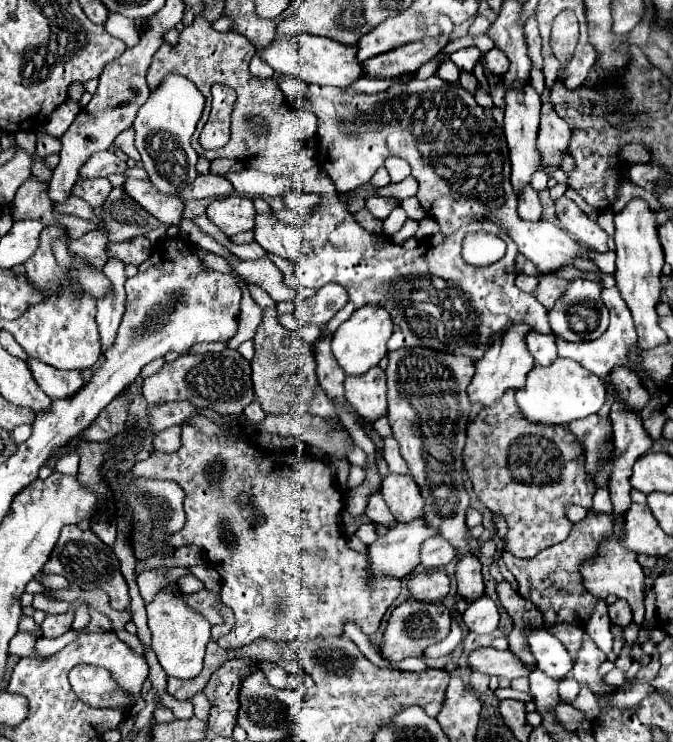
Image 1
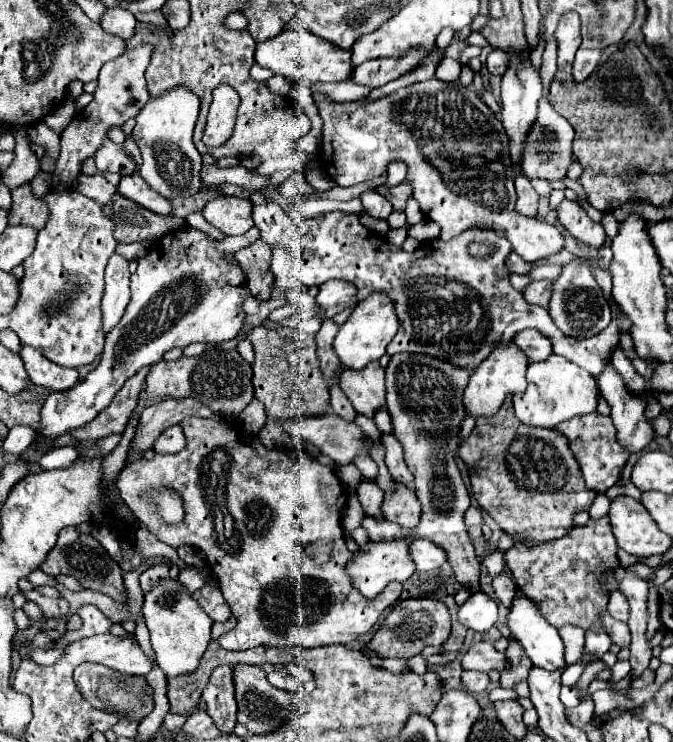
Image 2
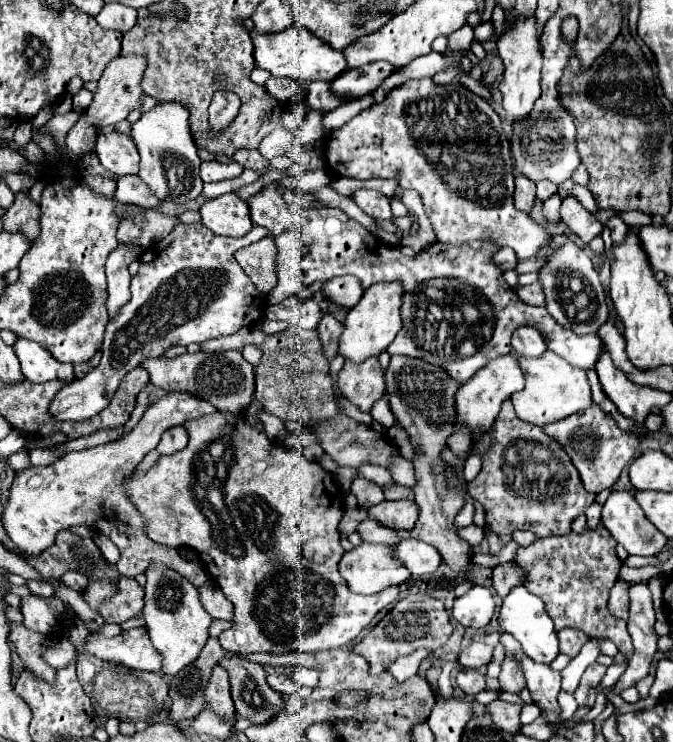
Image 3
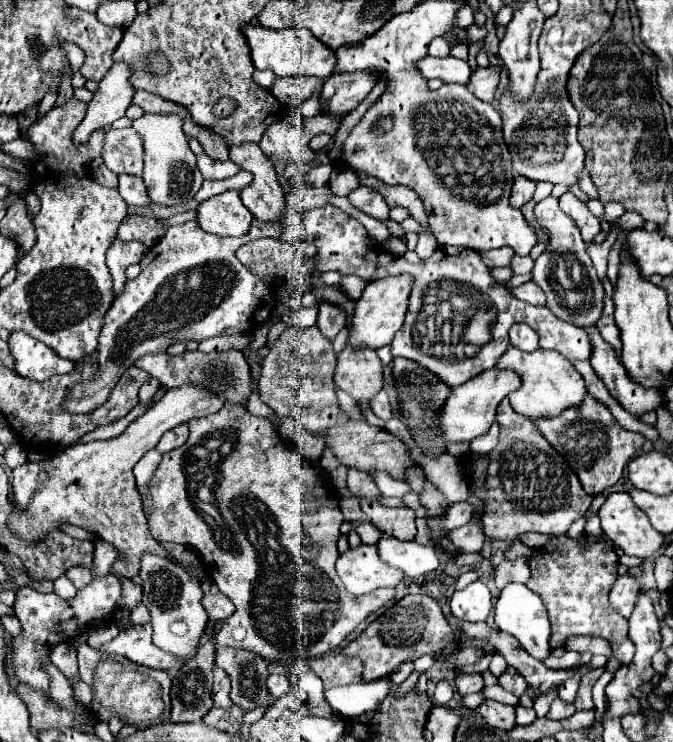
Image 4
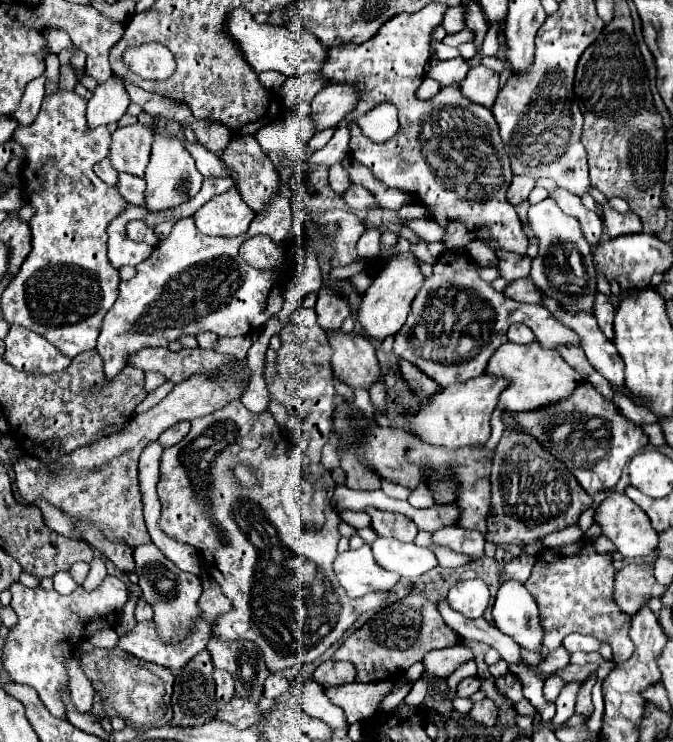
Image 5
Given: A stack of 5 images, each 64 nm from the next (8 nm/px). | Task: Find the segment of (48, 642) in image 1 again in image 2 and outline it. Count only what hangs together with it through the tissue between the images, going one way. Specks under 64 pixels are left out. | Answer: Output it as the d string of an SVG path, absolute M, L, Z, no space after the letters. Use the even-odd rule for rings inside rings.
M82 606L80 608L80 616L84 620L82 628L80 630L68 630L62 638L58 638L58 642L54 640L48 648L56 648L60 644L72 644L76 640L82 640L82 638L88 638L88 636L94 636L94 634L108 634L110 628L112 628L112 620L106 618L96 606Z

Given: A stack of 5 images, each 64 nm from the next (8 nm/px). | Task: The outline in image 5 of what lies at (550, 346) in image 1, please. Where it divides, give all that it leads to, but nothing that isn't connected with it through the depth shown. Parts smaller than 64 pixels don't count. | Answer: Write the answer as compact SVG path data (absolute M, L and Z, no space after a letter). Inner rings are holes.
M512 324L508 330L508 340L514 344L528 344L534 342L536 338L532 336L532 330L526 324Z

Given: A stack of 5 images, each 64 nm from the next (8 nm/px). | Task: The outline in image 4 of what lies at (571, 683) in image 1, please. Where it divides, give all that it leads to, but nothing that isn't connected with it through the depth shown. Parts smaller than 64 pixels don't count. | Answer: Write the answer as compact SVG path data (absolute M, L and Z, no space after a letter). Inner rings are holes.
M556 698L552 702L552 708L548 712L548 718L552 718L552 720L564 720L564 718L570 718L574 712L576 712L574 704L564 704L564 700Z

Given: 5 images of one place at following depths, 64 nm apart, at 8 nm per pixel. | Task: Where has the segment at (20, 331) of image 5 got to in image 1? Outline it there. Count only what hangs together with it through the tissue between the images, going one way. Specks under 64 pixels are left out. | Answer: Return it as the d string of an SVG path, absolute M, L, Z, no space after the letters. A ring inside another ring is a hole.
M30 358L28 362L34 380L38 382L38 386L50 396L50 398L72 398L82 386L82 374L78 370L56 370L50 368L48 364Z

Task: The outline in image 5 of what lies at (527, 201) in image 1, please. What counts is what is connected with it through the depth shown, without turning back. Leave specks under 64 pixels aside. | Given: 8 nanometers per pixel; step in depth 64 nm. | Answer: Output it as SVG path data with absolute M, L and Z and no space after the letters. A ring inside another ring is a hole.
M514 176L510 188L508 188L508 202L510 204L520 204L524 200L528 200L532 188L534 188L536 180L534 178L528 178L528 176Z

